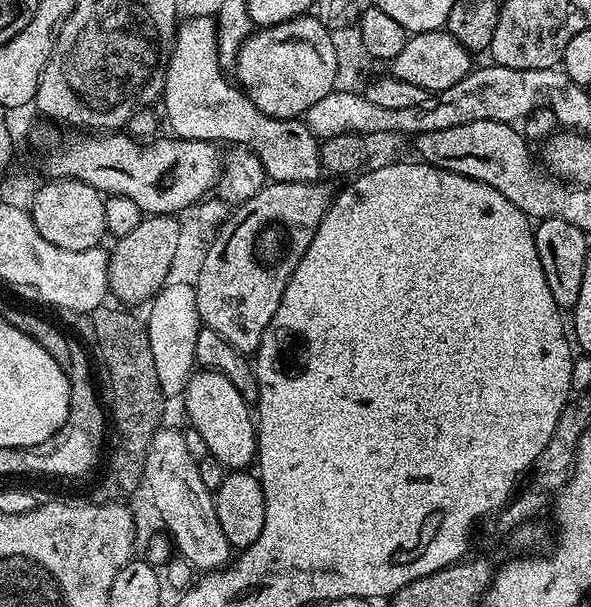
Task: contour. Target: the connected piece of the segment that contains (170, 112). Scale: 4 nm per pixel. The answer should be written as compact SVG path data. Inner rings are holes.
M191 16L176 31L174 48L166 67L165 87L160 98L164 119L179 140L226 141L250 149L260 159L273 182L318 181L323 174L319 140L305 122L264 115L239 86L224 77L219 59L217 24L211 16Z

